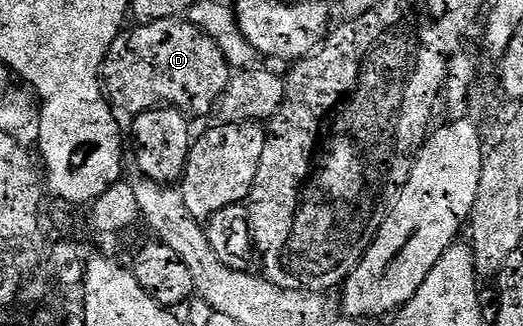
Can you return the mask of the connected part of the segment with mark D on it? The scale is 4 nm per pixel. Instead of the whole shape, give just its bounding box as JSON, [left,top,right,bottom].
[101,17,232,116]

